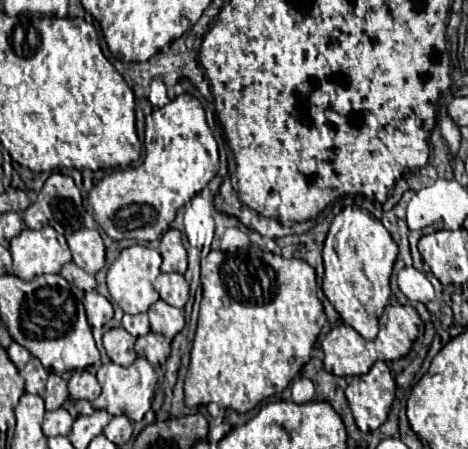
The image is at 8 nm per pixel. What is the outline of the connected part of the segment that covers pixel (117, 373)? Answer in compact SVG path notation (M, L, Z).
M137 357L131 367L121 367L117 363L101 365L97 371L97 381L101 383L101 395L91 403L95 409L105 409L111 415L127 415L131 421L141 421L143 415L151 409L157 375L151 363L145 357Z

